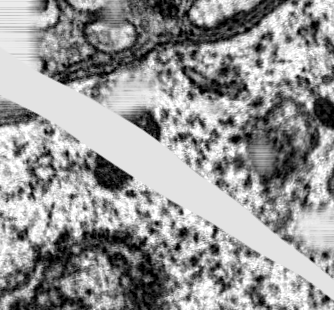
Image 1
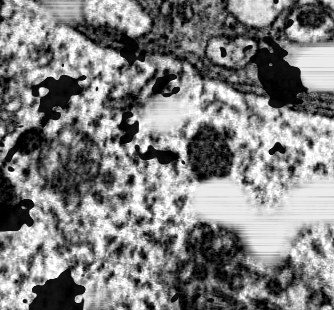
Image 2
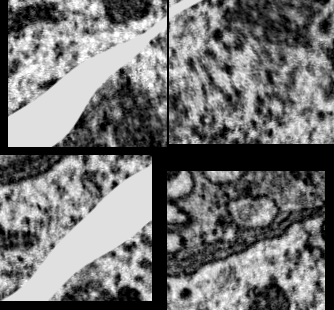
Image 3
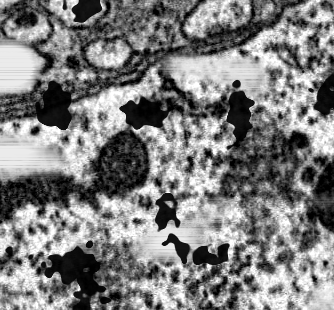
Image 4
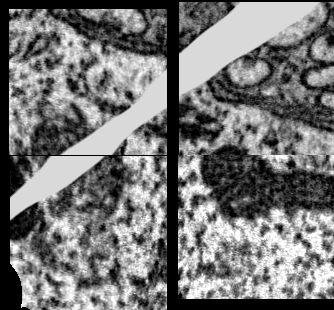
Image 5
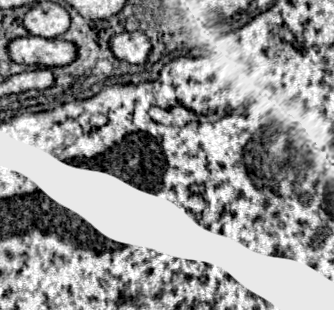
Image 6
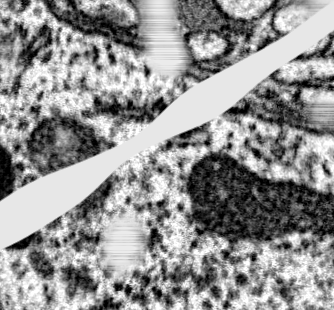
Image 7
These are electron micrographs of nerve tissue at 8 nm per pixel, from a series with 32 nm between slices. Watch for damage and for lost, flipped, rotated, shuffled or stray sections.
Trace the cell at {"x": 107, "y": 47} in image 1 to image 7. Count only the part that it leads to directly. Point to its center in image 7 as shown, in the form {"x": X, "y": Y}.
{"x": 203, "y": 46}

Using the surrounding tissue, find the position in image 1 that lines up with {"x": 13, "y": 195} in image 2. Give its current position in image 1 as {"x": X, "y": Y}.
{"x": 333, "y": 178}

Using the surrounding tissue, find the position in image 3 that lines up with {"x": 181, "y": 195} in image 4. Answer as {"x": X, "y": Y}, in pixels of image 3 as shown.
{"x": 185, "y": 32}

